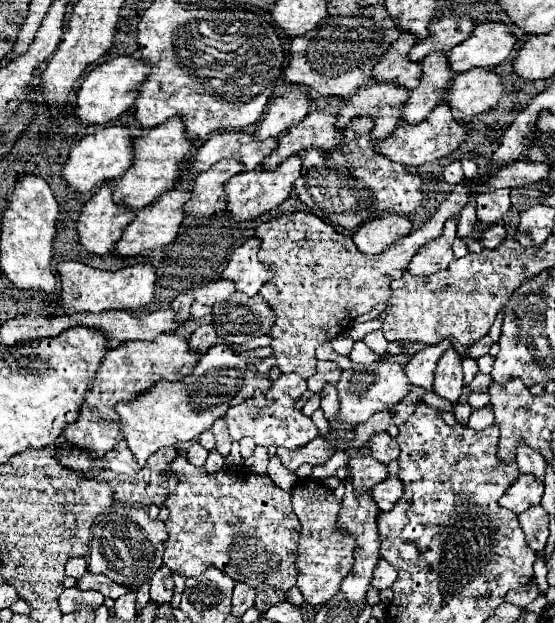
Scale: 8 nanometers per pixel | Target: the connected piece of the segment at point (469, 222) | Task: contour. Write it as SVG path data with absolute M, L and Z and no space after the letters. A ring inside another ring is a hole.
M468 201L468 205L460 211L460 219L458 219L458 237L468 237L474 231L476 225L476 201Z

